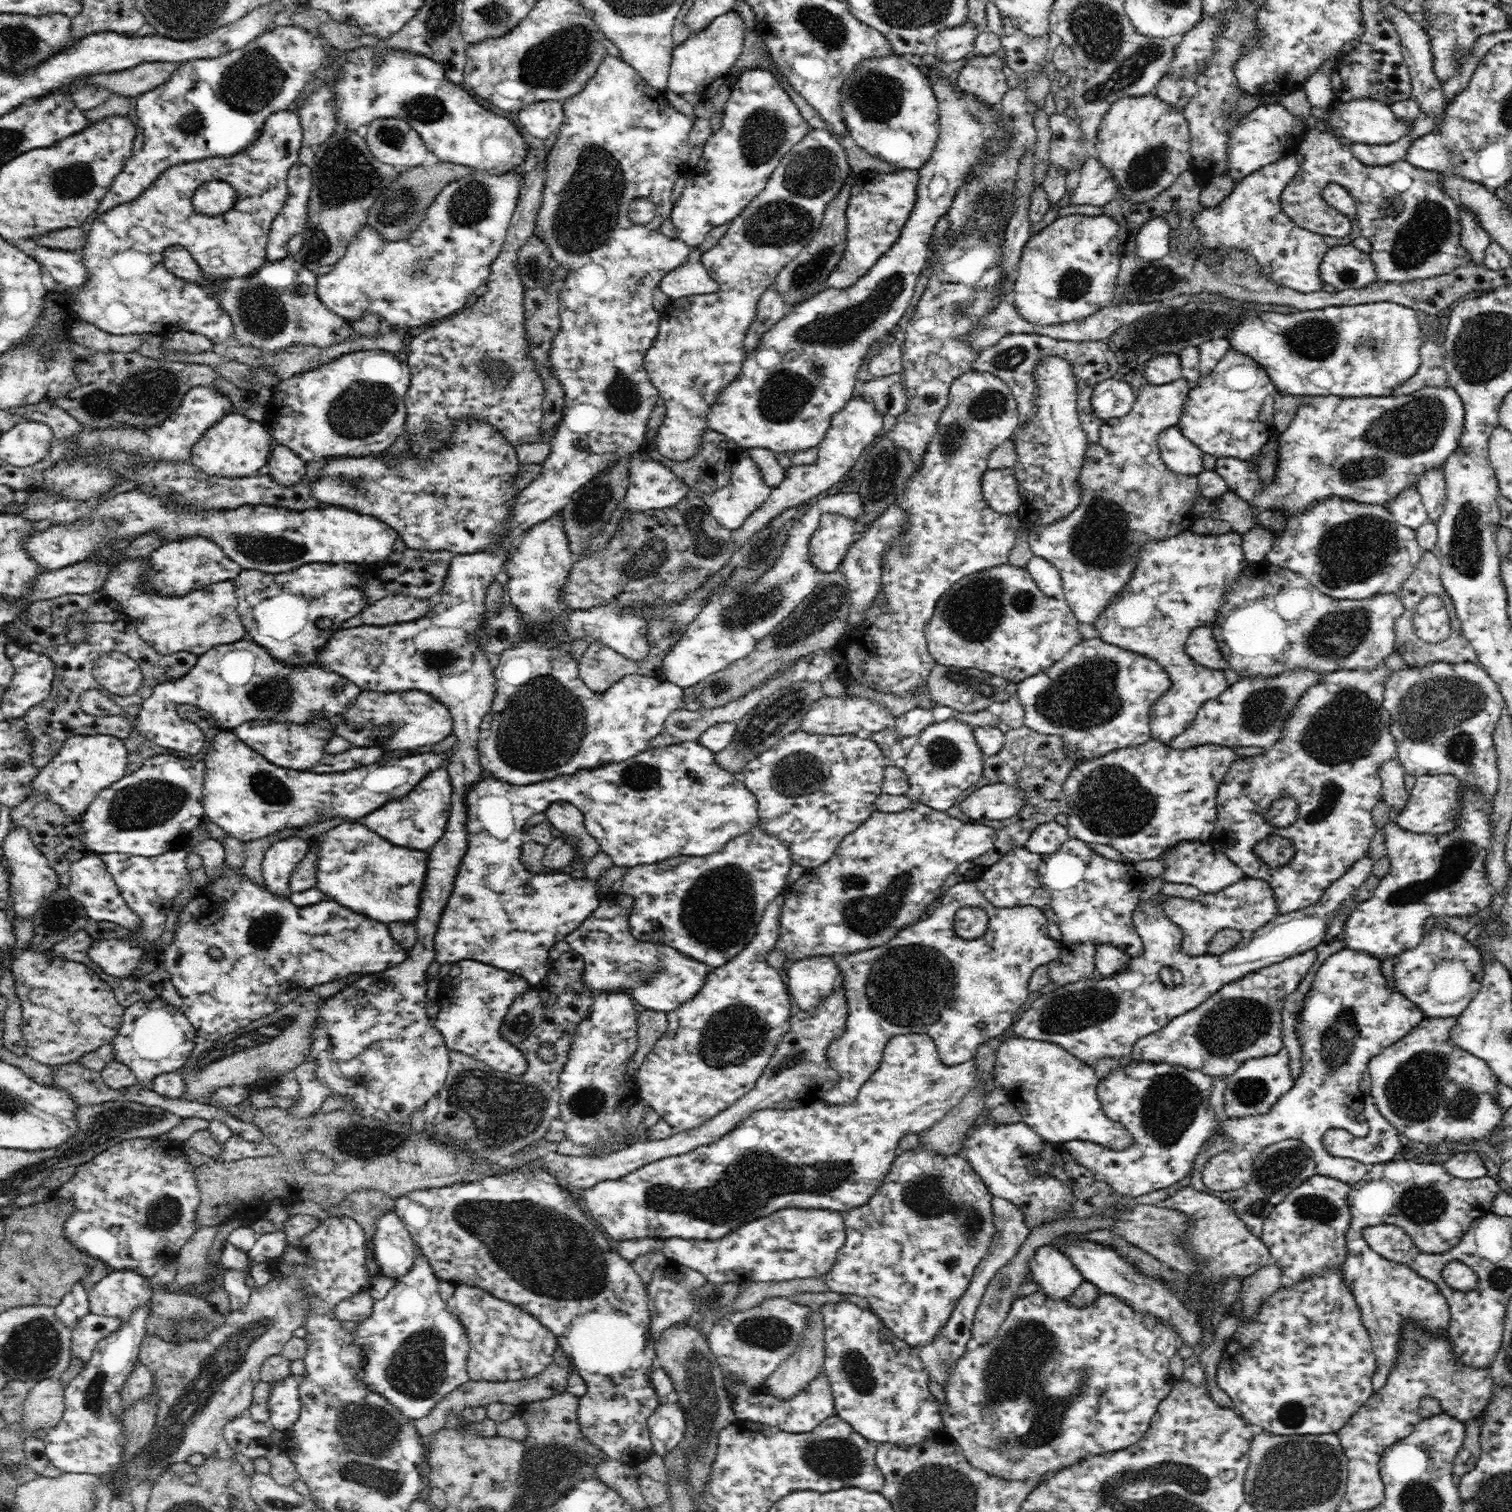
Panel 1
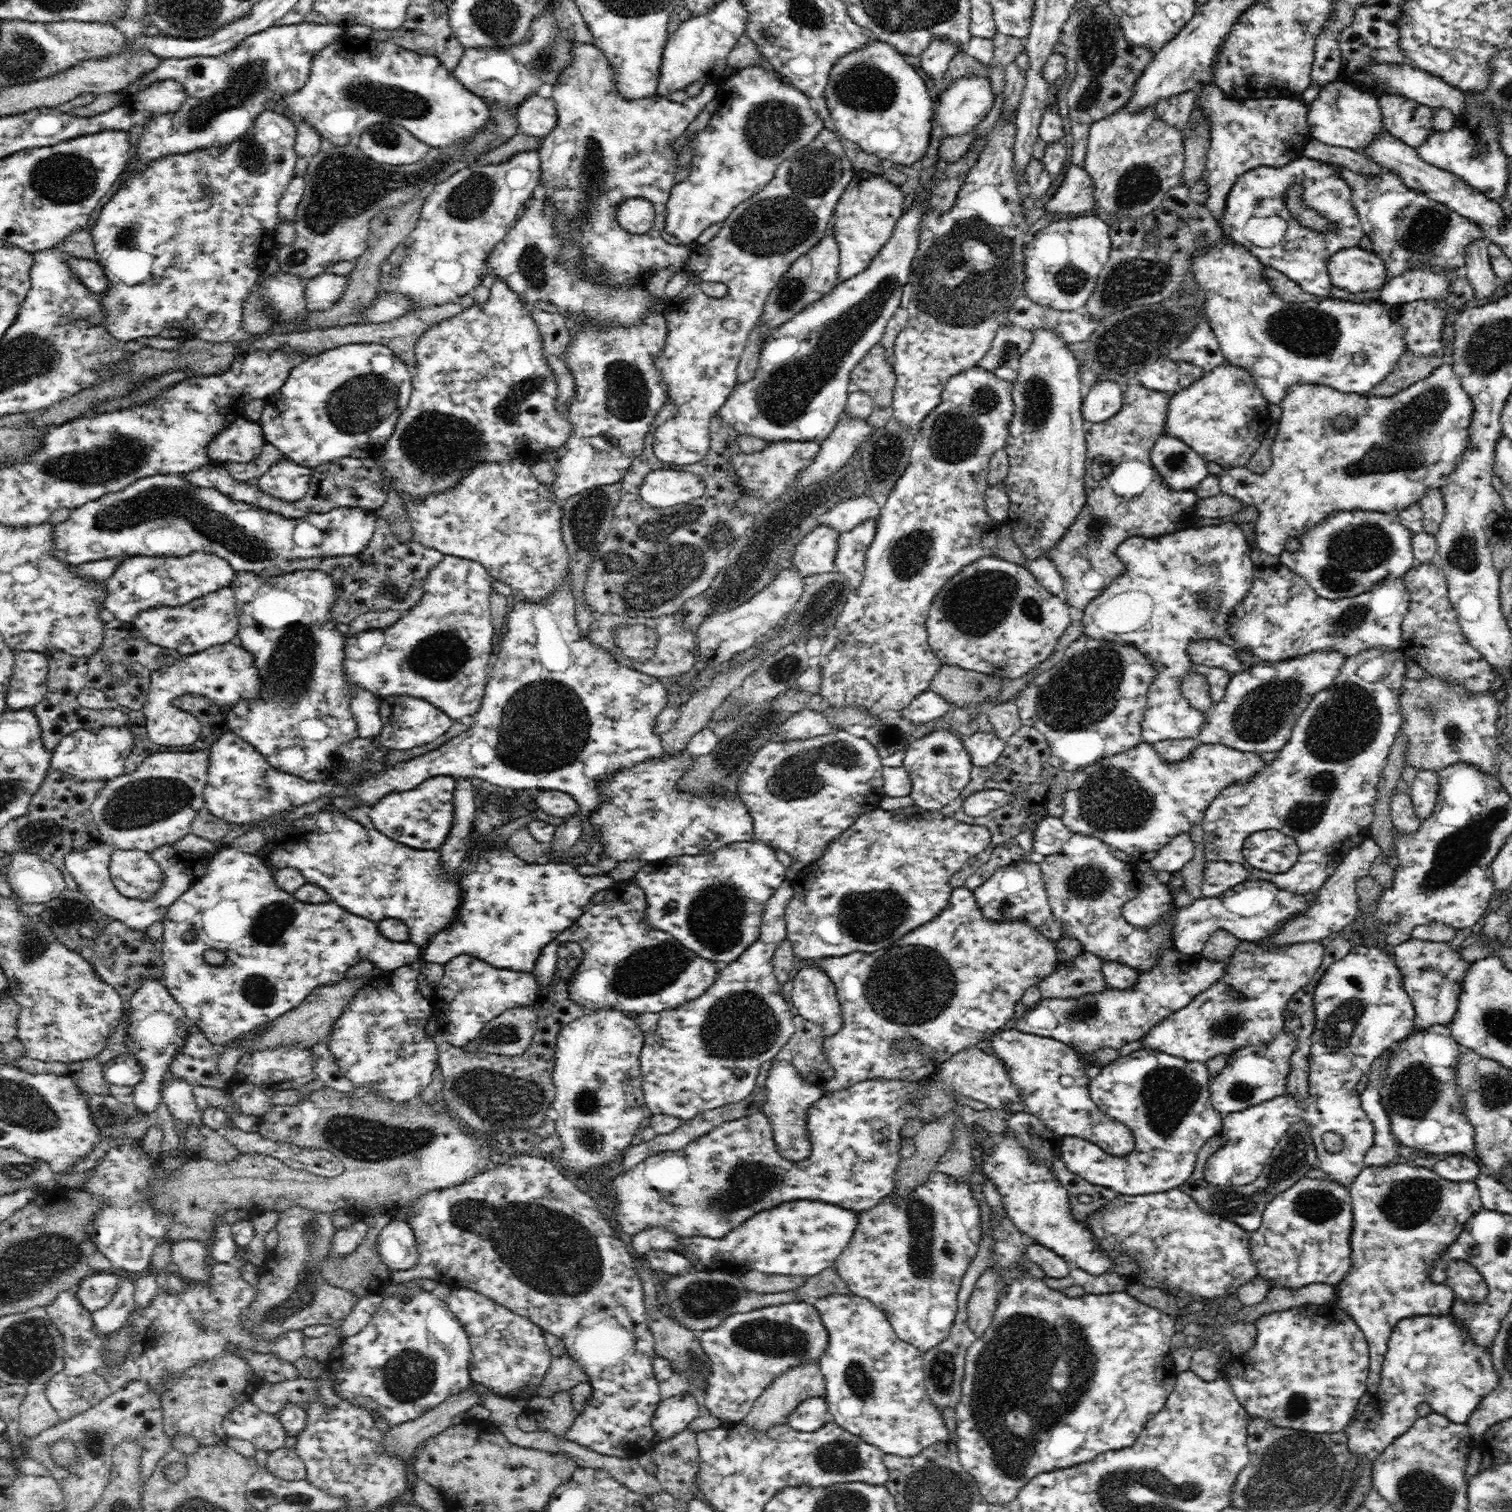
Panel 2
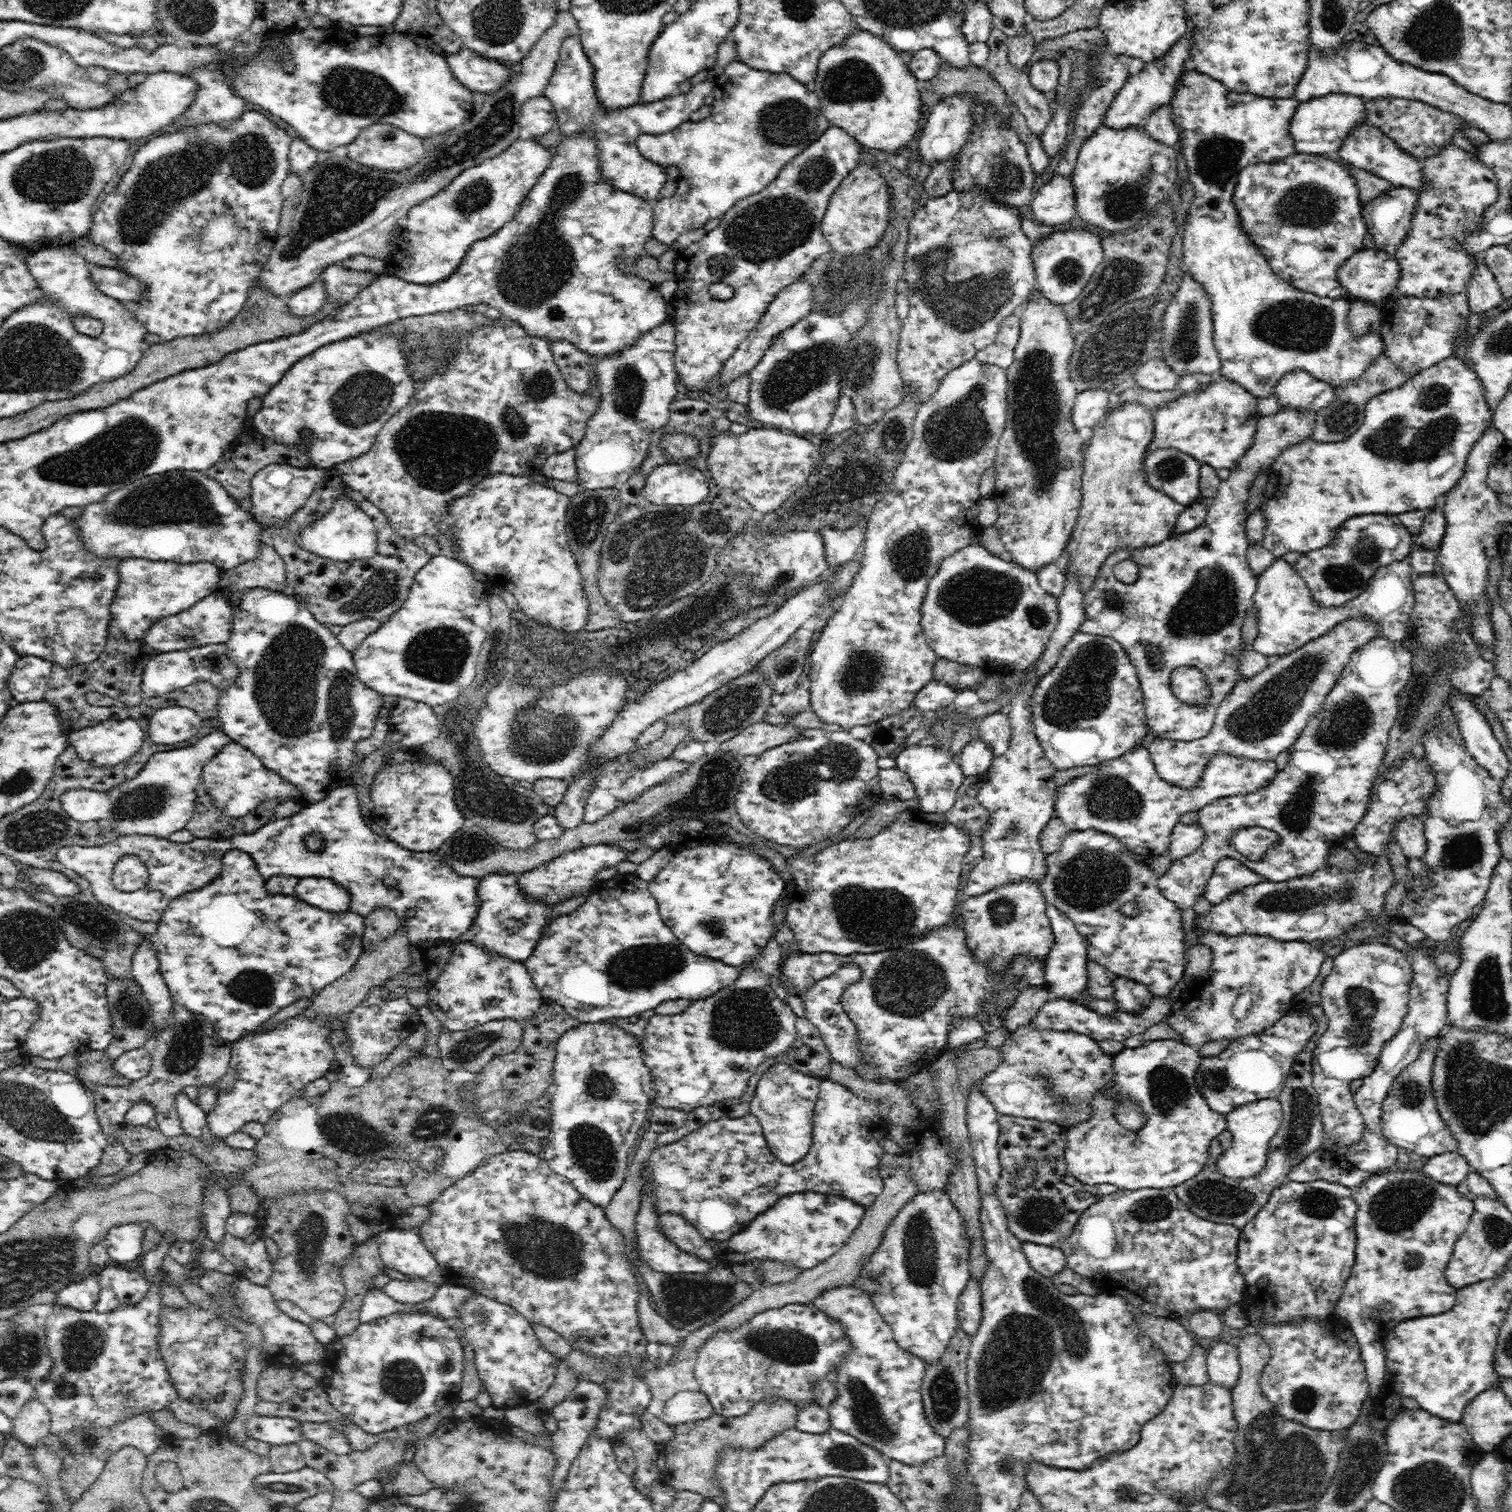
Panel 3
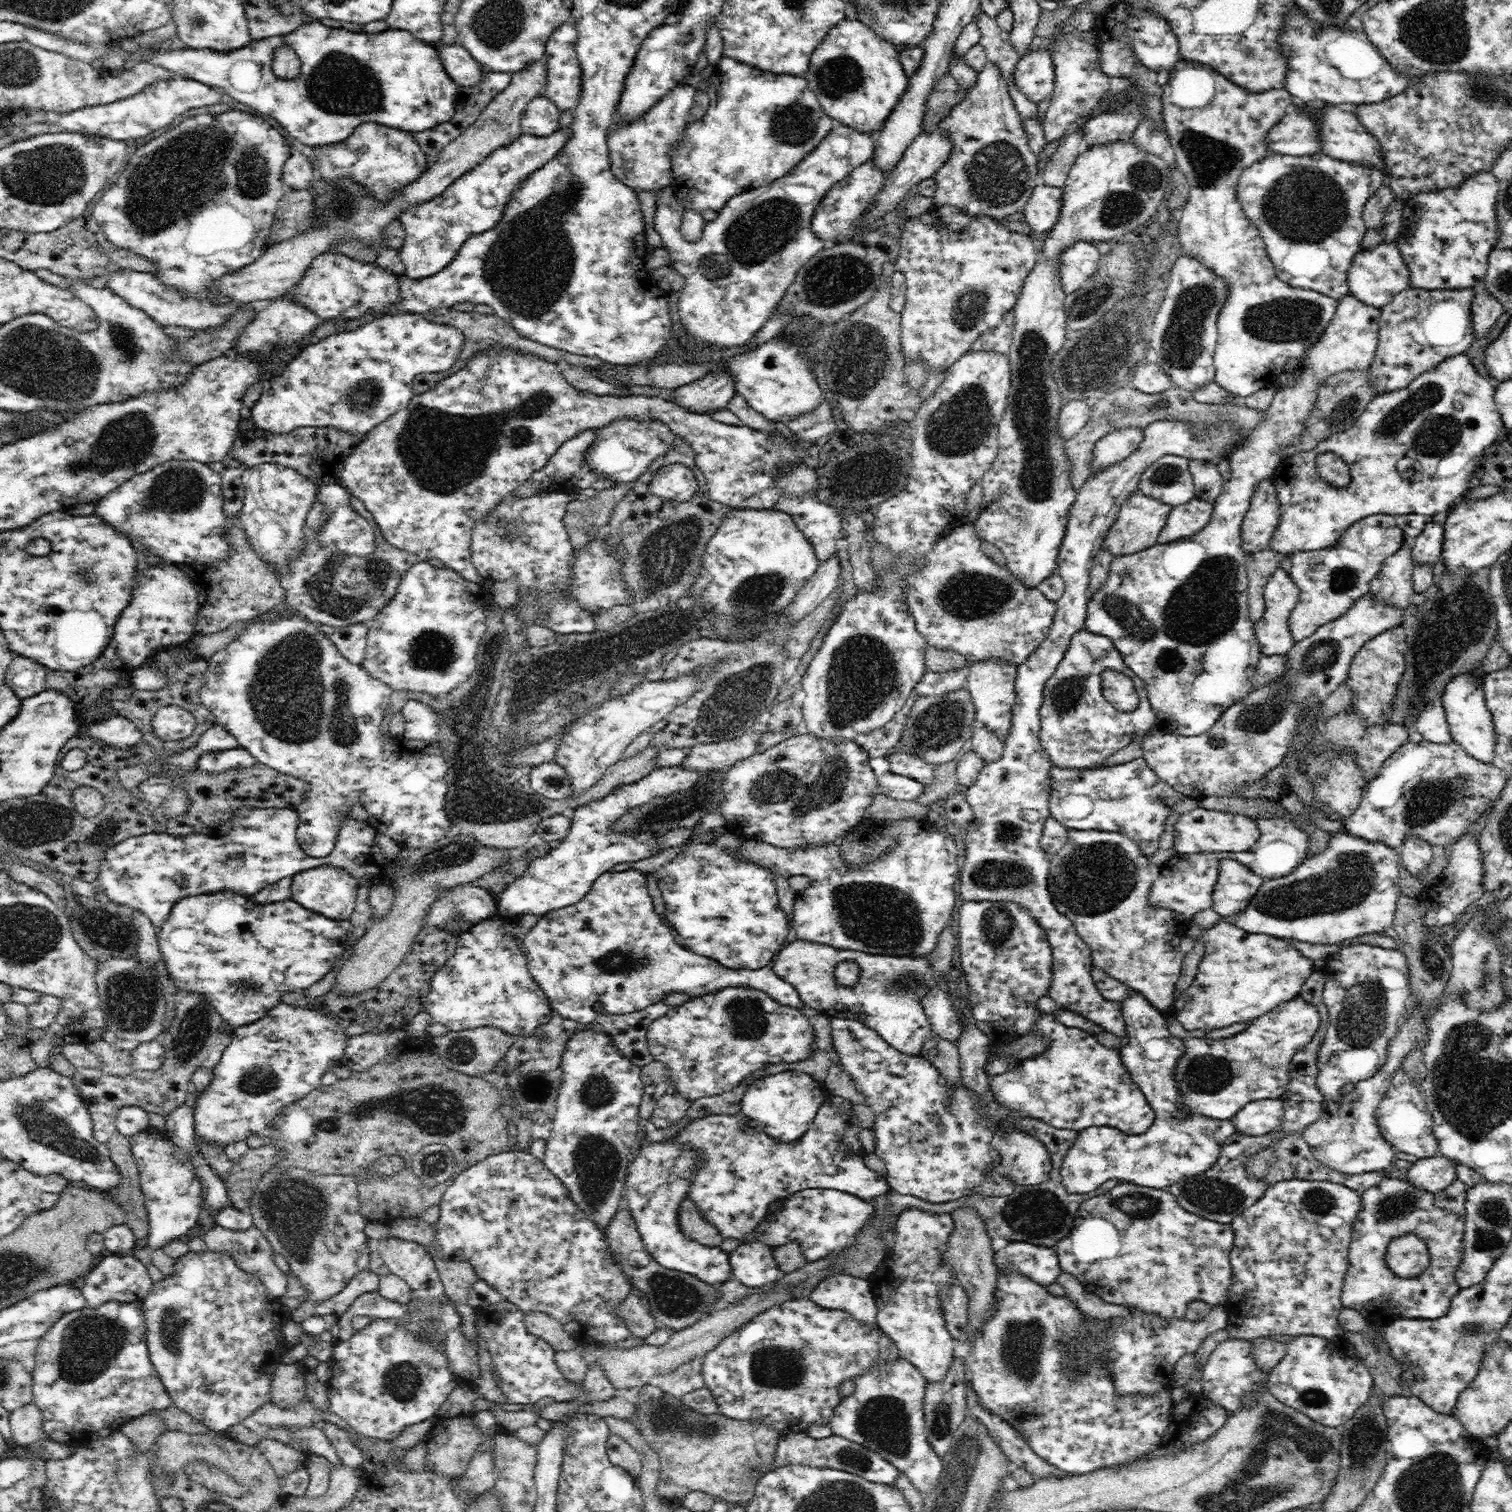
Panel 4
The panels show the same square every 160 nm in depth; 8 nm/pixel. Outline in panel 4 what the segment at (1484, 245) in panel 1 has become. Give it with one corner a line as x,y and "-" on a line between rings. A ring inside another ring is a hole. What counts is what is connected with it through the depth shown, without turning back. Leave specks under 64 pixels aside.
1482,286
1474,287
1476,296
1472,300
1471,313
1469,314
1473,323
1476,339
1486,338
1492,326
1504,312
1503,305

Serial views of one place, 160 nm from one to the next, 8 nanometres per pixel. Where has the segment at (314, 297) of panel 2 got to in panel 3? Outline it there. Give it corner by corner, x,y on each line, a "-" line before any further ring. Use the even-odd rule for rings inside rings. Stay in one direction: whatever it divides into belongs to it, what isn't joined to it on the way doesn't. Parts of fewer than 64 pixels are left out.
316,282
306,286
286,299
290,313
298,318
308,318
318,309
327,304
327,292
325,291
325,283

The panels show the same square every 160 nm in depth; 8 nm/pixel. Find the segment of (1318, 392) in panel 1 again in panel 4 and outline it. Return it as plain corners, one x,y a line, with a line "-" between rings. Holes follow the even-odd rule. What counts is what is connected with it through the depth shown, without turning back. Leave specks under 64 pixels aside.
1183,58
1169,70
1167,84
1171,88
1171,101
1178,107
1162,109
1164,129
1175,152
1176,166
1189,184
1188,200
1177,216
1177,237
1185,254
1196,258
1214,275
1224,277
1228,285
1228,300
1217,316
1217,343
1213,358
1215,381
1228,393
1244,399
1258,390
1276,386
1286,362
1290,358
1300,361
1304,352
1324,335
1338,305
1334,298
1314,290
1296,289
1278,279
1258,226
1252,224
1237,199
1236,185
1241,172
1270,153
1266,147
1268,132
1286,113
1294,110
1297,103
1286,87
1250,92
1211,66

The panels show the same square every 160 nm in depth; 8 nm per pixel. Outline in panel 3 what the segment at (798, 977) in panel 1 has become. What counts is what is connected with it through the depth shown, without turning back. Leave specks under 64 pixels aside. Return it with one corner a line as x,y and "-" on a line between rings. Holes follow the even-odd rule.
844,964
836,973
828,975
826,978
814,981
804,994
805,1012
802,1016
810,1020
820,1031
821,1037
828,1047
830,1056
843,1067
855,1070
861,1067
865,1060
862,1058
862,1051
859,1049
859,1040
857,1039
857,1026
847,1016
840,997
852,983
859,981
861,970
855,964

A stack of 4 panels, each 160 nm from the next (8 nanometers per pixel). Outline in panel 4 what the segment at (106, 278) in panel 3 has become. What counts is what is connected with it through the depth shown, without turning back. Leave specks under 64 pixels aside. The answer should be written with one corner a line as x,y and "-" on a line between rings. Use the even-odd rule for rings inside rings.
124,269
118,274
108,276
108,289
124,299
130,306
142,309
149,314
162,328
184,326
196,331
210,332
220,326
226,326
232,315
242,307
234,302
216,305
210,301
200,301
200,299
188,297
176,289
166,287
155,274
131,269

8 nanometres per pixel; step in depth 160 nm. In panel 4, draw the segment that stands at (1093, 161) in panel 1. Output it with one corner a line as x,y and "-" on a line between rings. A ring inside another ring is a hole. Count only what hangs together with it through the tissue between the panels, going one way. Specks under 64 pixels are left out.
1038,183
1023,209
1025,221
1031,230
1050,231
1058,222
1062,206
1062,189

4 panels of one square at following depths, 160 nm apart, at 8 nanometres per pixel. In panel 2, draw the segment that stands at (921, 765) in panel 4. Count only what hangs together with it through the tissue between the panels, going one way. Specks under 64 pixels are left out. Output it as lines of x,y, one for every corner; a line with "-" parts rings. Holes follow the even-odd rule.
941,729
908,744
903,767
911,779
909,795
920,809
941,811
944,806
956,801
957,796
971,782
974,767
963,740
958,732

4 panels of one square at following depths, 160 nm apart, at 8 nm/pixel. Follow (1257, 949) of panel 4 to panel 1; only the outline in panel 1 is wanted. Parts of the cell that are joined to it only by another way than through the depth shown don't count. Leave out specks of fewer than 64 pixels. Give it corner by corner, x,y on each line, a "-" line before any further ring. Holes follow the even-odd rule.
1312,948
1224,985
1194,1010
1174,1018
1158,1032
1139,1038
1131,1050
1131,1058
1138,1062
1176,1064
1211,1077
1228,1077
1248,1058
1280,1052
1284,1048
1282,1008
1285,998
1298,988
1316,959
1316,949

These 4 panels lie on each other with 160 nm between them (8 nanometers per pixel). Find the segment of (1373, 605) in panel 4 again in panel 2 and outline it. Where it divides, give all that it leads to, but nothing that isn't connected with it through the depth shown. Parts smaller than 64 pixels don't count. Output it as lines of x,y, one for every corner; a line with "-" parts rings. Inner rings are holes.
1323,650
1300,655
1280,662
1256,661
1241,673
1236,673
1228,683
1220,702
1213,703
1209,694
1210,685
1203,674
1186,674
1180,682
1180,692
1195,710
1204,713
1204,722
1196,738
1176,741
1161,741
1153,744
1161,760
1176,764
1194,753
1198,746
1222,744
1241,752
1266,752
1282,750
1292,734
1293,726
1308,708
1310,701
1338,676
1346,660
1341,652

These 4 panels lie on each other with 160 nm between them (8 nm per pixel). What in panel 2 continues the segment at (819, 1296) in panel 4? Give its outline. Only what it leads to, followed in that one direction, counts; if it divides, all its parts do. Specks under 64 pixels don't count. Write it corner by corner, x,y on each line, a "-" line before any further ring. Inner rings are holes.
830,1294
813,1301
829,1334
826,1354
819,1360
825,1378
825,1399
830,1419
849,1433
877,1446
882,1454
898,1455
906,1461
930,1445
952,1440
943,1413
928,1396
923,1354
913,1344
897,1337
891,1322
871,1300
849,1294

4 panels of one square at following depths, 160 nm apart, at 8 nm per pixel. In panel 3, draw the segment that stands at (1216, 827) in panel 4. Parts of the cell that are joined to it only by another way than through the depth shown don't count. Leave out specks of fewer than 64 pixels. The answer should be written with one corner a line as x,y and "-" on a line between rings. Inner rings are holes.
1178,822
1170,834
1170,844
1166,854
1172,861
1180,860
1188,854
1196,852
1196,849
1204,842
1205,830
1198,823
1183,824
-
1262,827
1240,828
1230,838
1230,844
1236,847
1236,851
1256,862
1262,860
1266,850
1276,846
1276,842
1280,842
1280,835

